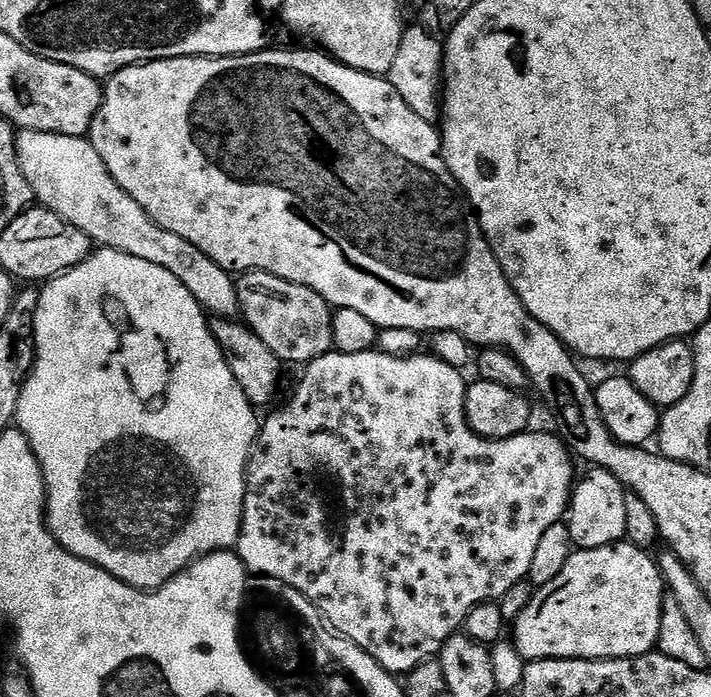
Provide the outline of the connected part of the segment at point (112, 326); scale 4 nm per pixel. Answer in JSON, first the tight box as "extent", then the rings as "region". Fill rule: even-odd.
{"extent":[15,248,261,590],"region":[[[100,248],[93,251],[92,255],[87,260],[83,260],[78,266],[69,268],[67,272],[56,276],[53,280],[47,281],[39,289],[39,294],[40,301],[38,302],[38,310],[36,311],[36,365],[30,369],[20,389],[20,401],[18,402],[15,423],[18,425],[20,431],[26,434],[26,438],[38,458],[40,469],[44,475],[44,485],[46,486],[46,494],[48,495],[46,515],[48,518],[48,528],[52,532],[52,537],[70,554],[74,554],[78,558],[82,558],[86,562],[90,562],[110,574],[114,574],[114,578],[126,582],[132,588],[139,588],[141,590],[161,588],[163,584],[173,580],[183,568],[188,567],[189,564],[193,564],[194,561],[200,559],[202,556],[208,556],[211,552],[235,549],[238,538],[240,537],[242,514],[244,513],[248,460],[252,457],[252,448],[255,446],[260,435],[261,421],[258,419],[257,409],[252,407],[252,403],[248,401],[246,394],[242,394],[242,386],[238,386],[238,378],[234,378],[234,374],[230,374],[230,366],[226,366],[226,358],[214,338],[212,325],[204,311],[204,307],[194,298],[194,294],[190,294],[190,290],[186,290],[186,286],[182,286],[182,282],[178,282],[178,278],[174,278],[174,274],[170,274],[170,270],[162,270],[162,266],[154,266],[154,262],[146,262],[143,258],[134,258],[130,254],[122,254],[113,248]]]}

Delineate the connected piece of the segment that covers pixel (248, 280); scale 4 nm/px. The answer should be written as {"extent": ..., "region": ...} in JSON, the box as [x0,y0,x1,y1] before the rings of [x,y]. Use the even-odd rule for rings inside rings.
{"extent":[236,272,333,366],"region":[[[246,272],[236,280],[243,323],[258,334],[285,365],[307,366],[314,358],[333,351],[332,305],[310,286],[298,286],[265,272]]]}

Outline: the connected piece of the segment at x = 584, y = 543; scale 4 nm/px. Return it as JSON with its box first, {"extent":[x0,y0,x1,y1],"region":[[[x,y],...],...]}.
{"extent":[566,467,626,549],"region":[[[593,467],[588,473],[581,475],[575,481],[572,489],[572,499],[568,501],[566,523],[570,530],[570,538],[577,549],[597,548],[619,544],[626,537],[626,489],[624,484],[606,468]]]}

